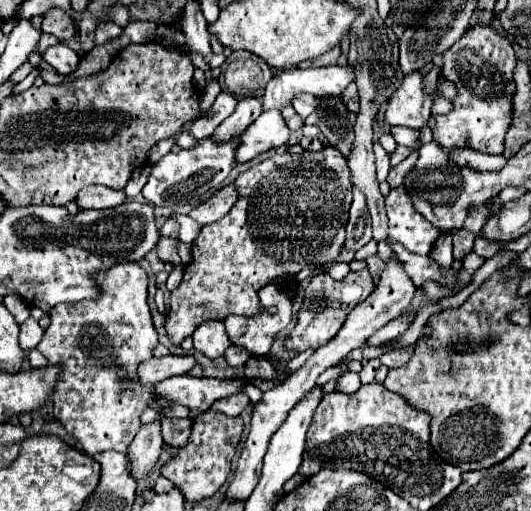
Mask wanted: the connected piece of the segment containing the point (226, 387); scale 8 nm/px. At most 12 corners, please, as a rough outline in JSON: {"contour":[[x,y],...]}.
{"contour":[[171,376],[157,384],[165,400],[191,408],[191,418],[215,400],[237,394],[247,378]]}

